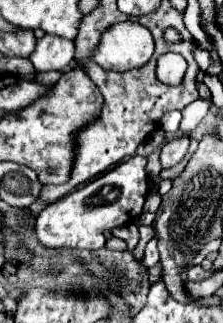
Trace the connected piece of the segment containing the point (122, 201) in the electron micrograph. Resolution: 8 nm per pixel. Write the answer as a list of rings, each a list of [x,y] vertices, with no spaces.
[[[133,155],[115,169],[99,175],[91,183],[75,189],[57,203],[47,205],[35,221],[41,245],[45,247],[73,247],[73,249],[101,249],[105,245],[103,231],[131,223],[143,211],[149,191],[149,177],[145,173],[147,157]]]

